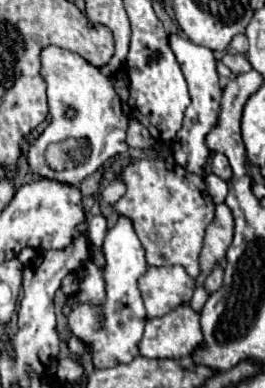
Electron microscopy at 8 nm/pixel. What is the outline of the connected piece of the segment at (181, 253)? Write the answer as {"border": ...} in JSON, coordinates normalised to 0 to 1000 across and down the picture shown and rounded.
{"border":[[[600,405],[502,415],[457,446],[457,461],[479,477],[479,492],[426,534],[449,554],[494,559],[547,637],[555,678],[577,688],[691,683],[713,709],[751,714],[766,606],[811,549],[811,528],[781,497],[774,466],[751,451],[713,451],[691,430]]]}

